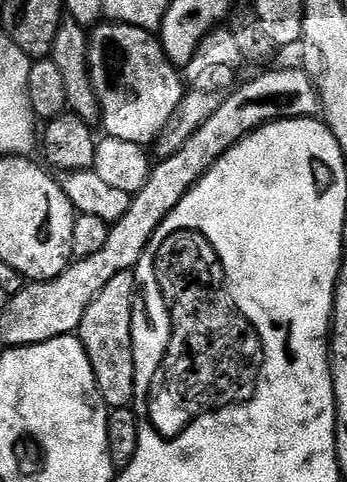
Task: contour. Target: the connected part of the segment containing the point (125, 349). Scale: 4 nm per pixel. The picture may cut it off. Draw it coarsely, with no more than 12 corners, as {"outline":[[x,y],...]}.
{"outline":[[112,280],[86,307],[80,339],[101,398],[114,410],[139,389],[134,326],[109,325],[105,301],[129,301]]}

